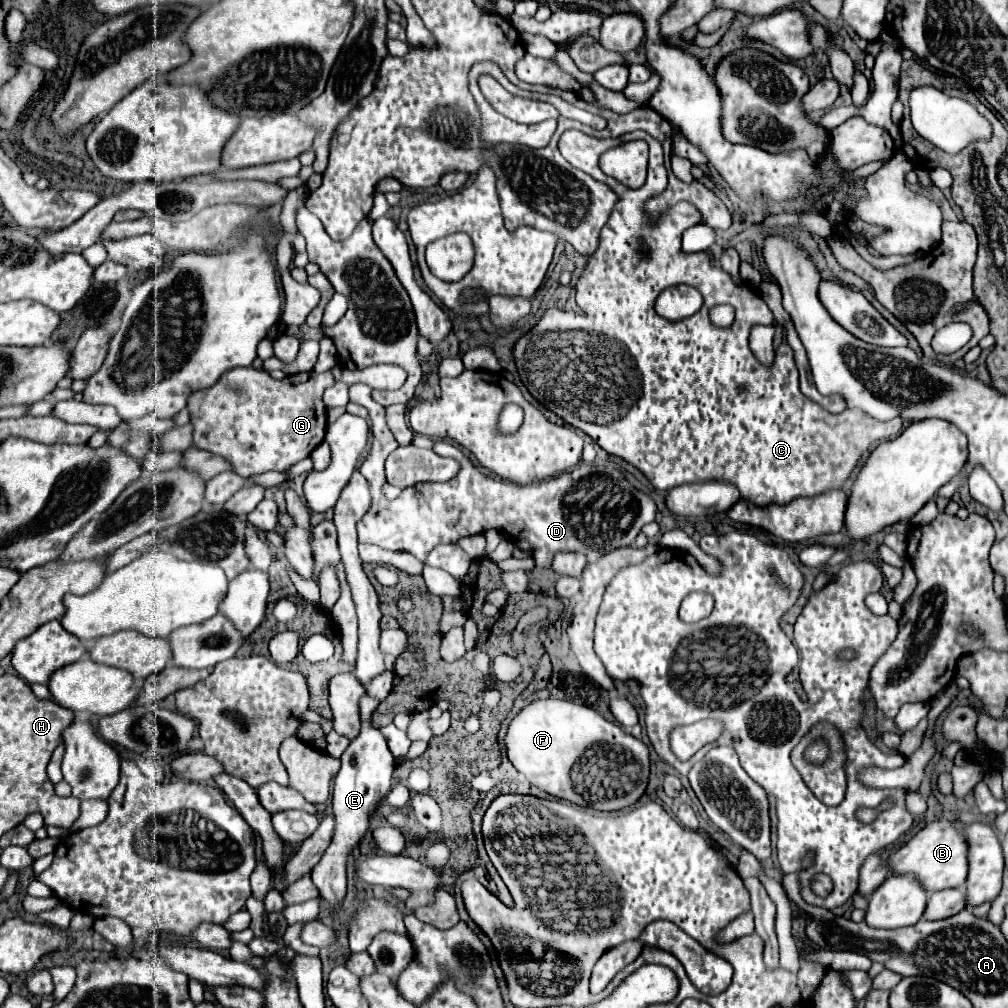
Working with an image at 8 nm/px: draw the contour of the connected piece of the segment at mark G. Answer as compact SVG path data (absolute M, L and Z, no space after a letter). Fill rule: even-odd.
M234 368L232 372L224 372L224 376L220 376L218 384L216 386L210 386L210 388L204 388L204 390L196 390L188 396L188 412L190 412L190 424L194 428L194 440L192 444L200 450L206 450L206 452L212 452L216 456L222 456L226 462L230 462L232 466L232 472L238 474L238 476L256 476L256 474L262 474L262 472L268 472L268 470L278 470L278 472L284 472L288 466L296 464L298 460L306 458L312 454L312 450L324 440L324 434L326 434L326 408L324 408L324 402L322 402L322 392L334 384L334 376L332 372L322 372L322 374L316 374L316 372L302 372L302 374L292 374L292 376L286 376L284 380L274 380L268 372L258 372L256 368Z

